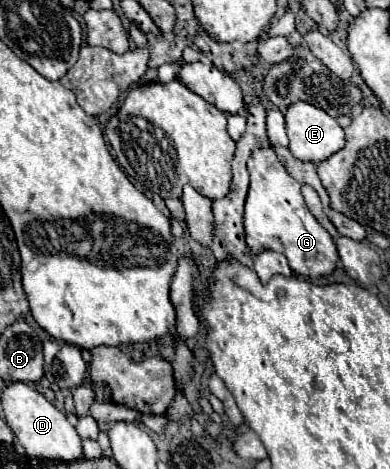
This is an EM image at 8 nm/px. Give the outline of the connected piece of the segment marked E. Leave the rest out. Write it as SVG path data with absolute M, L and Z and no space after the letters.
M298 101L286 109L286 133L290 139L288 149L300 161L320 163L344 147L344 129L338 125L338 121L326 111L320 111L304 101Z

